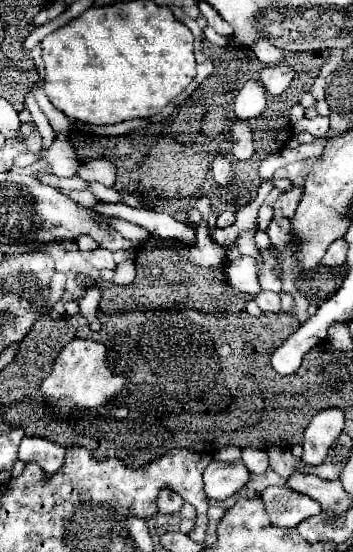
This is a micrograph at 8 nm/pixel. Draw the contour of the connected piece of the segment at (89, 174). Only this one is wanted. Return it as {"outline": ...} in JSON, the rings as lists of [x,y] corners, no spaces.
{"outline":[[[91,160],[91,164],[81,164],[77,176],[85,182],[101,182],[105,186],[115,184],[115,166],[109,160]]]}

